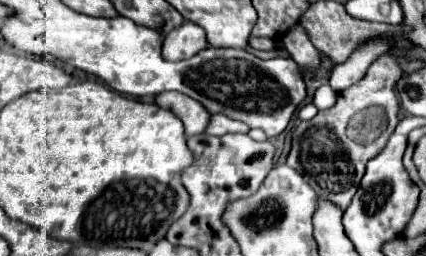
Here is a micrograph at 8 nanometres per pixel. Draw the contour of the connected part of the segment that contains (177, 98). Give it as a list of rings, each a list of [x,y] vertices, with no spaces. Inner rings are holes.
[[[166,91],[162,95],[154,97],[156,103],[168,111],[172,111],[176,117],[182,119],[184,127],[186,127],[186,135],[200,135],[204,133],[204,129],[210,123],[210,113],[194,99],[182,95],[182,93],[174,93],[174,91]]]

